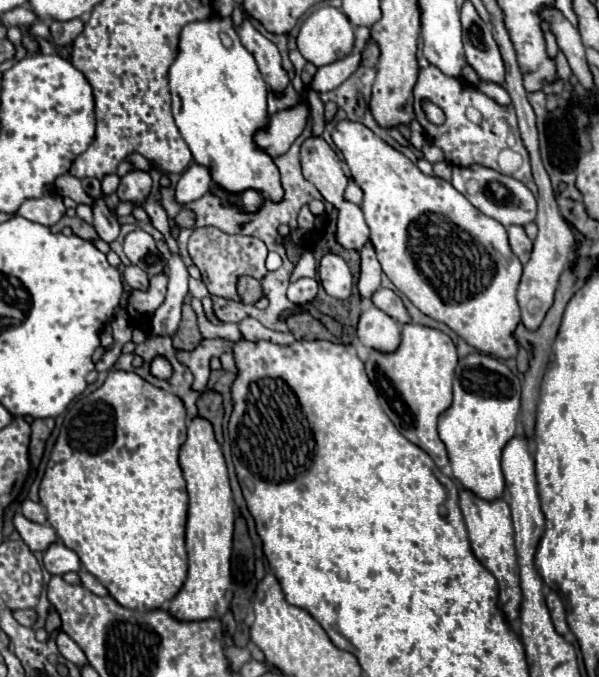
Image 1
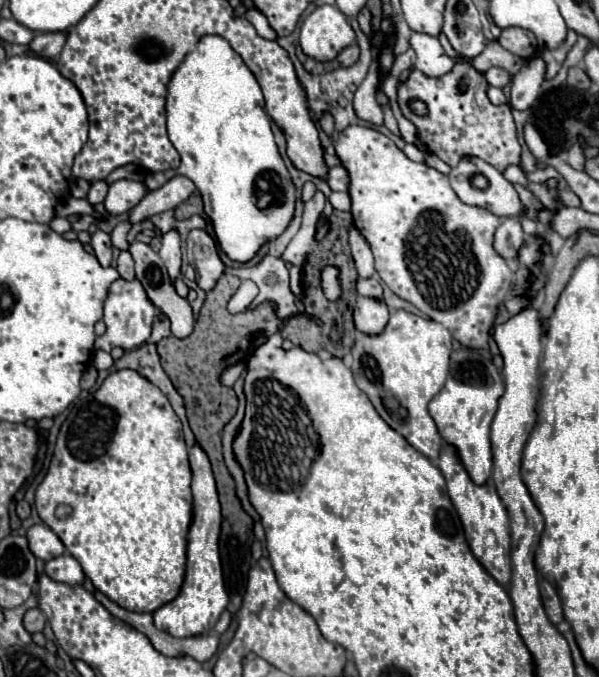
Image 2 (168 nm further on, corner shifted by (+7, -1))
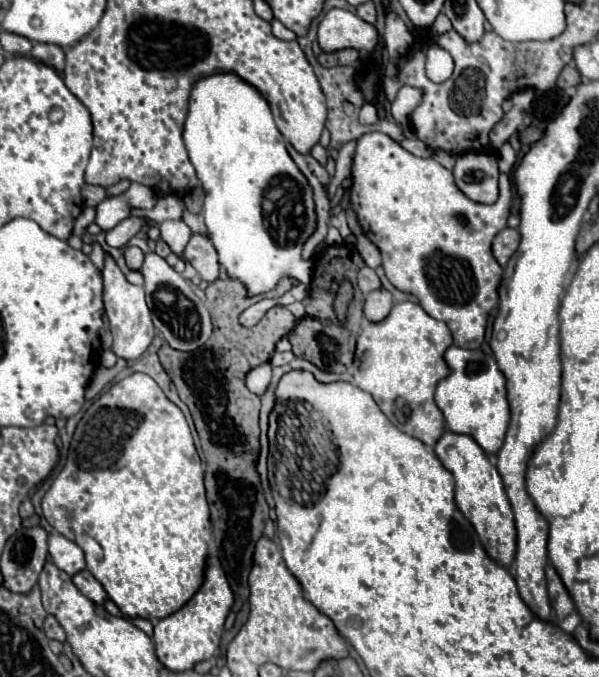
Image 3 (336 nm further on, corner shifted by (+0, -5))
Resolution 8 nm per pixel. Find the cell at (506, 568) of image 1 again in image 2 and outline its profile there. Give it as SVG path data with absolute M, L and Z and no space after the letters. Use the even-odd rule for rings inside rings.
M445 445L439 457L439 469L445 475L449 497L459 513L459 519L463 523L463 531L467 537L467 543L475 555L475 559L485 567L485 571L503 587L511 581L511 537L509 519L505 505L501 503L495 485L475 485L463 465L457 459L457 453L453 447Z

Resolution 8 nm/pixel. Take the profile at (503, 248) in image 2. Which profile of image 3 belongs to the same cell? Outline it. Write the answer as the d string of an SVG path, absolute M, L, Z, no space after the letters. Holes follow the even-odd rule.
M502 229L494 241L492 241L492 255L496 257L496 261L504 267L508 263L508 259L512 257L512 253L516 251L516 245L520 243L520 233L516 229Z

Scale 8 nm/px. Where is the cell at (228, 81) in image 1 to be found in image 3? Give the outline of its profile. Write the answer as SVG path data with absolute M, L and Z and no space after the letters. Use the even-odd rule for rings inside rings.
M220 73L194 83L188 105L184 143L206 193L202 213L220 265L228 277L242 281L248 297L272 291L282 277L296 279L308 287L313 278L314 262L302 259L302 245L316 231L312 187L288 155L284 137L276 129L266 99L234 73Z

